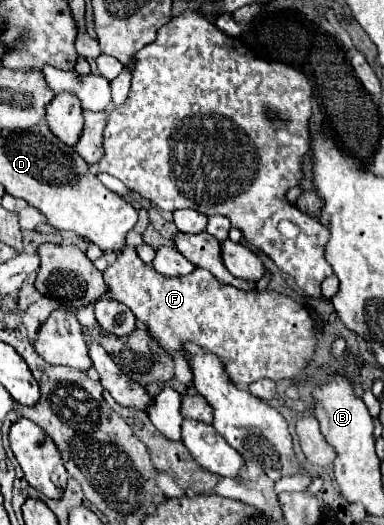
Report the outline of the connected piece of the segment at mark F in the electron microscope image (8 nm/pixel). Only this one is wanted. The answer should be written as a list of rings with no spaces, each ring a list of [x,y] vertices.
[[[134,246],[124,248],[116,262],[110,264],[104,270],[104,282],[108,286],[108,298],[124,302],[134,316],[146,324],[150,336],[156,340],[156,344],[166,352],[166,354],[178,354],[180,358],[184,354],[184,344],[192,342],[208,352],[214,352],[222,362],[224,362],[224,372],[226,376],[238,386],[238,388],[248,388],[248,384],[260,380],[260,378],[270,378],[270,380],[284,380],[284,378],[296,378],[300,372],[312,362],[314,350],[316,350],[316,332],[314,332],[314,322],[300,302],[294,302],[292,298],[276,292],[242,292],[234,286],[220,284],[208,270],[194,270],[188,276],[182,278],[166,278],[154,272],[152,266],[144,264]]]

